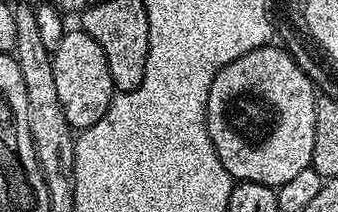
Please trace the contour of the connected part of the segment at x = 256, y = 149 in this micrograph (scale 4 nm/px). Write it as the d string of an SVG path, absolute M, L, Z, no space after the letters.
M275 44L245 52L245 56L225 64L209 88L207 131L221 164L225 164L232 179L277 188L285 184L285 180L293 180L293 176L305 172L313 160L313 135L317 132L316 97L317 91L309 76L286 49L278 50Z

